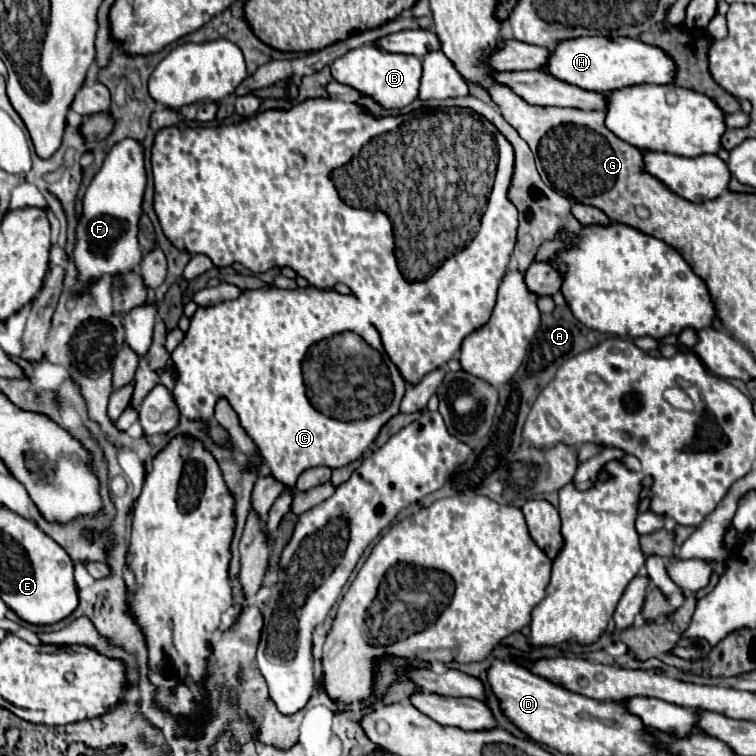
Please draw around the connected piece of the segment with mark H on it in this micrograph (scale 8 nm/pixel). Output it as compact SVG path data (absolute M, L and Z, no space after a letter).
M575 37L575 39L559 41L551 49L543 69L559 81L595 93L609 93L613 89L641 85L641 83L667 85L669 73L673 73L673 65L669 65L669 57L665 57L661 49L653 49L651 45L645 45L639 39L631 39L631 37L615 37L615 39Z

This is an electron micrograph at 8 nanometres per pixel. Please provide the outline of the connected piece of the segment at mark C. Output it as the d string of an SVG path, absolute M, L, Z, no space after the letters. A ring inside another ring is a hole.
M307 99L307 101L303 101L303 103L299 103L299 105L295 105L291 111L279 111L279 109L271 109L271 111L265 111L265 113L259 113L259 115L255 115L255 117L251 117L251 119L243 119L241 123L237 123L237 125L217 125L217 127L185 127L183 131L179 129L179 127L165 127L165 129L161 129L161 131L157 131L157 135L155 135L155 141L153 141L153 147L151 147L151 171L153 171L153 181L155 181L155 203L153 203L153 207L155 207L155 213L157 213L157 219L159 219L159 223L161 223L161 229L163 229L163 233L165 233L165 237L177 247L177 249L181 249L181 251L187 251L187 253L191 253L191 255L197 255L197 253L205 253L211 261L213 261L213 265L215 267L231 267L233 263L241 263L243 267L247 267L247 269L251 269L253 273L263 273L263 271L267 271L267 269L271 269L271 267L291 267L297 275L301 275L301 277L305 277L311 285L315 285L315 287L335 287L337 283L345 283L349 289L351 289L351 293L359 299L355 299L353 295L341 295L341 293L337 293L337 291L325 291L325 289L315 289L315 287L309 287L309 289L279 289L279 287L275 287L275 285L267 285L267 287L261 287L261 289L253 289L253 291L243 291L237 299L233 299L233 301L223 301L223 303L219 303L219 305L213 305L213 307L199 307L197 309L197 313L193 315L193 319L191 319L191 327L189 327L189 331L185 333L185 339L179 343L179 347L173 351L173 355L171 355L171 359L173 359L173 365L175 365L175 373L177 373L177 379L175 379L175 389L173 389L173 399L175 399L175 403L177 403L177 407L179 407L179 411L181 411L181 415L185 415L187 419L195 419L195 421L211 421L213 419L213 411L215 411L215 405L217 405L217 401L219 399L227 399L229 401L229 405L233 407L233 411L237 413L237 417L239 417L239 425L245 429L245 433L253 439L253 443L255 443L255 453L259 455L259 459L261 459L261 465L257 467L257 475L261 475L261 467L265 465L265 467L269 467L269 471L271 471L271 477L275 479L275 481L279 481L289 493L293 493L295 491L295 481L297 481L297 477L305 471L305 469L311 469L311 467L319 467L319 465L325 465L325 467L329 467L329 469L339 469L339 467L345 467L345 465L349 465L349 463L353 463L353 461L357 461L361 455L363 455L363 451L375 441L375 437L377 437L377 433L381 431L381 427L393 417L393 415L397 415L399 413L399 403L401 403L401 399L403 399L403 393L405 393L405 383L409 383L409 385L417 385L427 373L431 373L431 371L435 371L435 369L439 369L441 365L445 365L451 357L453 357L453 353L455 351L459 351L459 347L461 347L461 343L463 343L463 339L469 335L469 333L473 333L473 331L477 331L477 329L481 329L487 321L489 321L489 315L491 315L491 309L493 309L493 305L495 305L495 297L497 297L497 289L499 289L499 283L501 283L501 279L503 279L503 275L505 275L505 267L507 267L507 261L509 261L509 257L511 257L511 251L513 251L513 245L515 245L515 235L517 235L517 209L513 209L513 205L509 205L509 199L505 197L505 193L507 193L507 189L509 189L509 177L513 175L513 147L509 145L509 141L505 141L505 137L501 137L501 133L497 133L497 129L491 125L491 123L487 123L487 121L483 121L481 117L477 117L473 111L469 111L465 109L459 109L459 107L445 107L445 109L417 109L417 111L413 111L413 113L409 113L407 117L405 115L399 115L399 117L383 117L383 119L375 119L375 117L371 117L371 115L367 115L365 113L365 109L361 109L357 103L345 103L345 101L333 101L333 99ZM385 131L389 131L389 133L393 133L393 141L397 141L397 153L409 153L409 161L413 161L413 165L405 165L405 169L401 169L401 173L429 173L429 181L433 181L433 177L453 177L453 161L469 161L469 175L465 175L465 177L477 177L477 173L481 171L481 173L487 173L489 169L491 169L491 173L487 175L487 177L495 177L493 179L493 189L491 189L491 193L489 193L489 201L487 201L487 207L485 207L485 213L483 213L483 217L481 217L481 229L479 229L479 233L477 233L477 237L461 251L461 253L457 253L457 257L449 257L449 261L445 261L443 265L441 265L441 269L437 269L437 273L433 273L433 277L429 277L429 281L421 281L421 283L417 283L417 285L409 285L403 277L401 277L401 271L397 269L396 257L394 254L395 248L395 240L393 236L393 230L391 222L385 213L378 210L368 210L362 208L353 208L347 207L339 197L337 197L337 191L335 191L335 185L333 185L333 181L329 179L329 171L333 171L333 165L345 165L345 161L351 161L359 151L361 151L361 145L365 145L367 141L373 141L373 137L377 137L377 135L381 135L381 133L385 133Z

